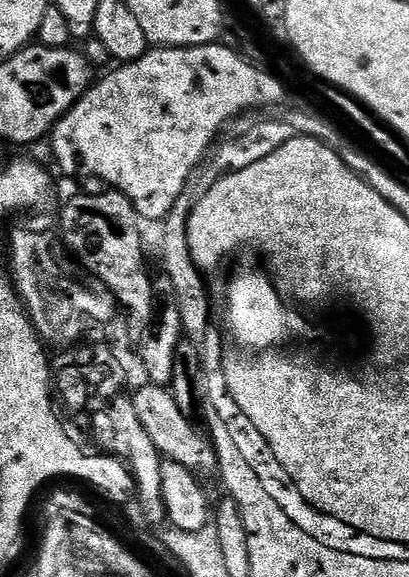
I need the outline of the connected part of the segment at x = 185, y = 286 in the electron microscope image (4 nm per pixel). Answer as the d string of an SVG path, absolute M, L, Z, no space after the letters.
M267 120L253 125L245 131L239 140L231 140L220 144L214 152L201 165L192 172L183 188L183 193L176 199L175 206L166 216L163 227L163 268L169 278L173 294L175 296L175 308L180 313L181 329L184 337L198 346L203 346L209 334L209 316L211 308L205 290L204 275L198 270L197 264L191 258L190 244L187 242L186 224L193 213L194 206L206 197L207 191L212 186L220 183L226 174L235 174L240 169L254 165L255 162L265 161L268 154L273 153L279 146L290 141L291 138L299 134L296 123L285 122L283 120Z

